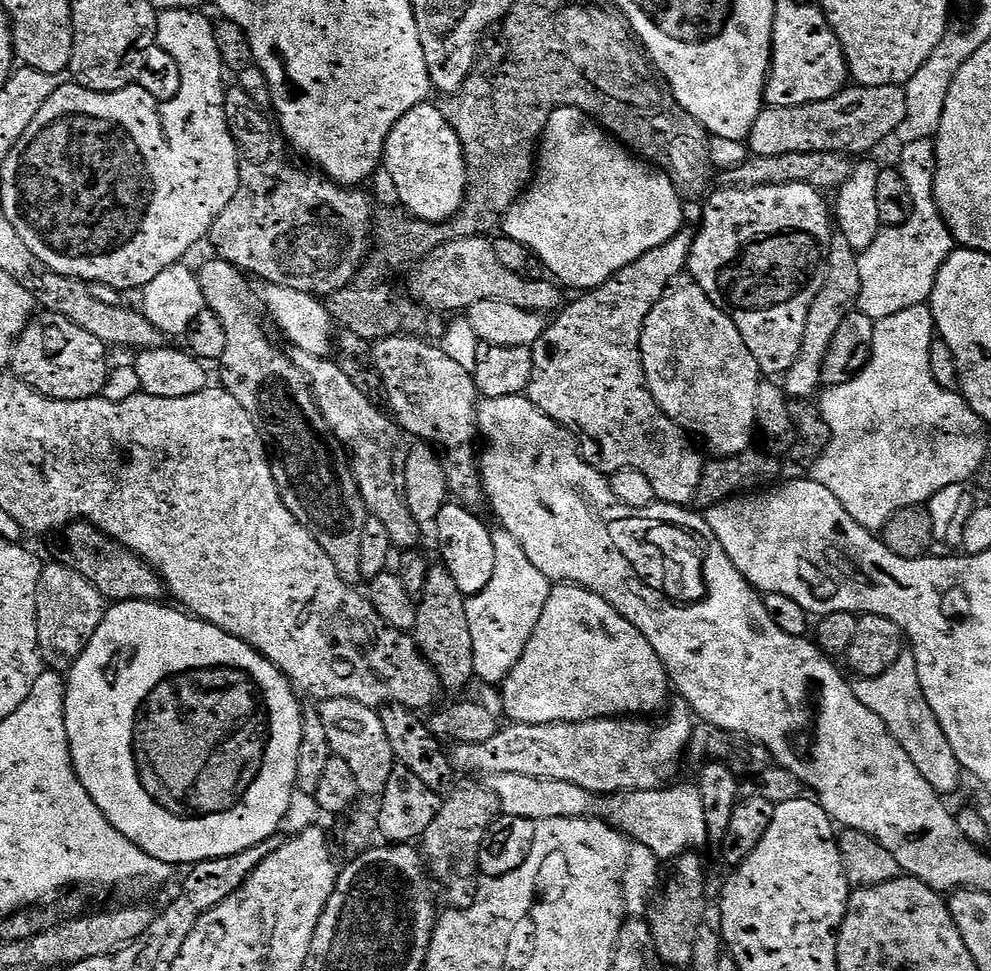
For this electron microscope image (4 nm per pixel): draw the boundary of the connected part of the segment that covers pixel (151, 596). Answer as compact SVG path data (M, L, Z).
M77 520L75 524L65 526L59 537L58 546L66 546L66 542L72 544L68 552L70 570L78 570L78 574L82 574L86 582L93 584L104 595L105 601L151 600L156 602L163 597L160 595L165 595L164 581L141 556L135 556L131 550L122 547L105 532L99 532L93 524L88 524L85 520Z

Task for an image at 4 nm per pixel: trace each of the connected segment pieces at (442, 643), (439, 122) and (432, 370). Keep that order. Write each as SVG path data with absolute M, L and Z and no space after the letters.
M442 566L429 567L425 590L416 606L414 639L426 662L440 679L441 689L460 692L468 683L473 683L474 641L470 635L470 622L466 619L466 598L454 582L450 570Z
M425 102L414 106L390 130L384 144L382 168L392 179L396 196L412 215L431 224L442 224L455 218L468 195L468 162L464 158L462 142L446 122L443 107Z
M408 335L378 339L372 350L372 359L382 382L385 383L386 404L397 425L407 435L409 432L410 435L416 436L412 438L417 441L427 442L439 449L444 461L444 473L449 493L465 506L476 506L476 503L479 500L483 501L486 496L484 482L480 478L478 452L477 449L476 452L472 449L472 443L477 443L478 440L476 377L473 373L462 370L462 366L458 366L458 362L452 361L435 343L427 344L427 342L432 343L419 336Z

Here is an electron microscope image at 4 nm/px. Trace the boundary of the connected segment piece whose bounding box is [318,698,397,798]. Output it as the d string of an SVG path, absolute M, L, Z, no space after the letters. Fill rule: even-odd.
M330 698L319 701L322 727L326 729L326 738L330 738L332 755L342 758L354 770L358 786L365 797L379 797L390 782L392 769L397 767L396 756L390 750L390 741L386 739L386 729L382 727L382 718L377 709L350 698Z

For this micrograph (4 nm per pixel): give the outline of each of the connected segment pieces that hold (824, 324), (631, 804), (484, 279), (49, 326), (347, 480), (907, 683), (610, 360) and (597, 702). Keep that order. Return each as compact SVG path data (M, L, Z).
M836 234L827 241L822 290L818 290L818 298L814 298L814 306L810 306L810 315L806 318L806 334L802 334L798 358L794 358L794 366L790 366L790 370L782 377L784 394L792 400L808 400L821 391L820 370L826 350L830 348L830 342L834 342L838 326L842 326L842 321L849 314L857 311L860 302L862 278L858 275L859 261L859 255L844 236Z
M498 774L490 780L491 790L498 798L503 815L530 818L537 822L546 818L575 816L605 820L631 840L646 846L646 850L655 854L660 862L672 860L683 852L700 850L703 844L709 843L699 787L695 783L675 784L645 792L617 792L610 796L597 796L570 782L530 778L526 774Z
M487 235L467 236L446 242L424 260L411 265L408 274L407 295L436 314L464 314L470 306L474 306L474 302L487 300L507 302L509 306L541 314L556 314L562 308L562 288L555 279L527 280L506 270L506 266L498 262L498 254L494 254L492 240Z
M44 312L26 326L16 344L11 371L34 391L52 400L90 400L99 397L110 371L109 349L82 326L74 326L62 314Z
M211 259L198 268L198 275L205 305L218 314L226 330L226 354L218 361L219 367L224 367L219 383L250 414L269 450L272 473L290 514L326 550L342 582L359 585L362 577L358 545L362 542L362 526L370 519L370 513L358 490L350 457L326 426L312 389L298 366L292 364L291 355L275 348L264 333L258 296L248 285L249 277L225 260Z
M906 650L880 676L865 676L857 679L852 684L854 694L866 710L874 710L878 718L890 730L890 734L910 754L910 762L918 766L918 774L930 782L937 792L947 794L952 792L960 784L962 769L954 749L950 747L950 741L946 734L942 734L942 726L938 726L938 718L934 718L934 710L930 710L930 702L922 694L922 682L918 682L918 666L911 650Z
M685 226L677 236L670 238L670 242L662 242L662 246L642 254L642 258L630 262L630 266L618 270L598 287L577 295L580 297L569 308L567 305L553 319L557 320L545 327L542 338L532 345L532 377L526 389L533 409L549 416L553 424L562 425L575 437L583 455L599 472L611 474L627 468L638 470L638 474L646 474L650 486L654 486L659 503L681 506L695 501L706 460L692 445L693 437L665 416L653 398L640 357L640 339L650 310L654 310L673 280L687 269L695 237L695 231Z
M557 583L546 602L546 610L542 610L542 618L538 618L538 626L534 626L530 642L526 642L526 650L522 650L522 656L504 680L502 691L504 712L511 723L569 724L659 713L669 703L670 681L664 663L654 654L654 646L614 606L590 590Z

